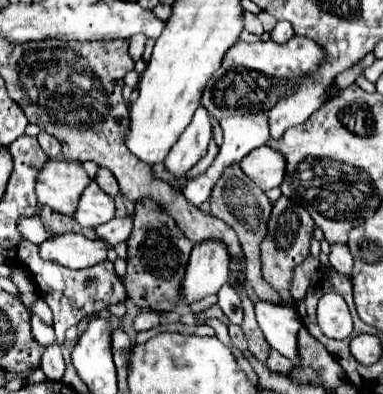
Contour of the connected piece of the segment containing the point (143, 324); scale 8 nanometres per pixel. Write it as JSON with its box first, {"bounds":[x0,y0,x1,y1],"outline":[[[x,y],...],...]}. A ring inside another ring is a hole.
{"bounds":[134,311,158,331],"outline":[[[150,311],[150,313],[140,313],[136,319],[134,319],[134,329],[136,331],[148,331],[152,327],[158,325],[158,313]]]}

